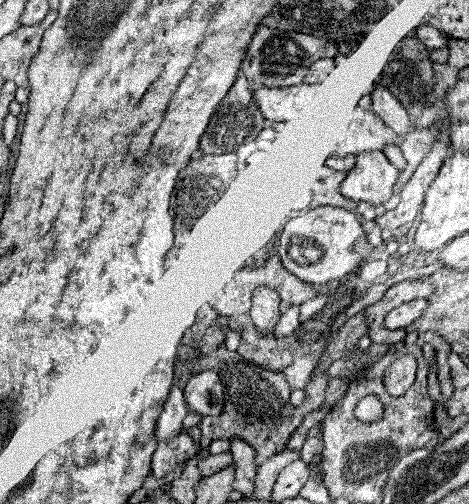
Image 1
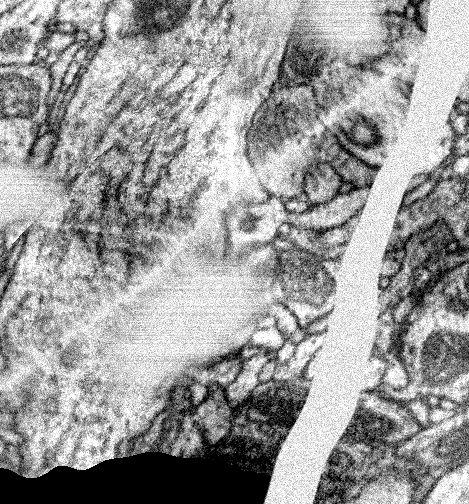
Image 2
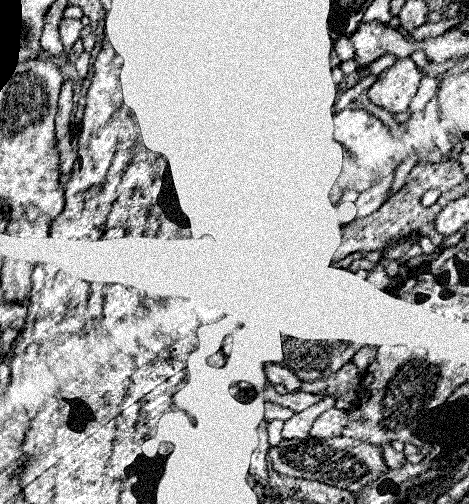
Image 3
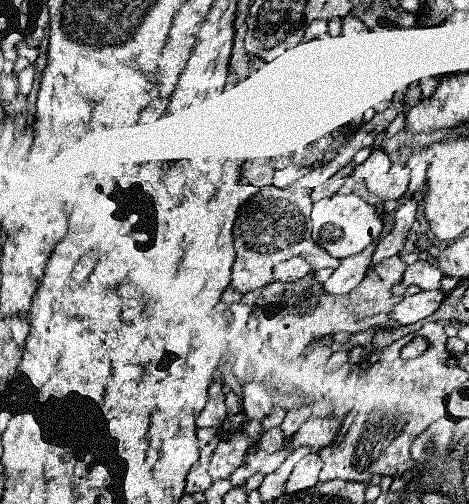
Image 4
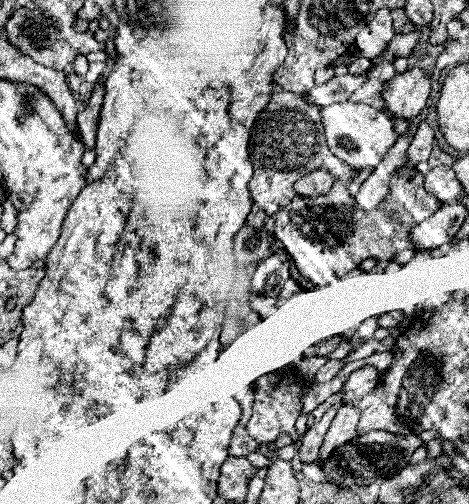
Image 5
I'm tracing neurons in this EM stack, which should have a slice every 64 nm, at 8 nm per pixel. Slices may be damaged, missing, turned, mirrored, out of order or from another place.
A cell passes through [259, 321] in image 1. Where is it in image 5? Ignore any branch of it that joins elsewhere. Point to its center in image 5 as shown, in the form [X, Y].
[318, 183]

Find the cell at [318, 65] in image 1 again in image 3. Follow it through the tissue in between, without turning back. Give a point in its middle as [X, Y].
[380, 11]

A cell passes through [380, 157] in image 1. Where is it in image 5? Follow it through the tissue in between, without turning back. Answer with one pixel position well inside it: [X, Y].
[407, 95]

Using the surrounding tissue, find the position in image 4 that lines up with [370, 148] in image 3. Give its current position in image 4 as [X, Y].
[361, 224]

